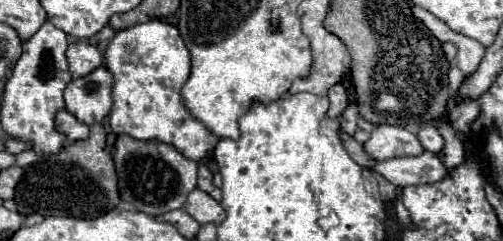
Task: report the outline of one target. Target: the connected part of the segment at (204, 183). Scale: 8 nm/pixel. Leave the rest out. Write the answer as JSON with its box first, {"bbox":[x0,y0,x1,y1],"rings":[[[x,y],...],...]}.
{"bbox":[197,165,221,201],"rings":[[[199,165],[199,181],[197,181],[197,185],[199,185],[201,191],[209,193],[215,201],[221,201],[221,191],[211,183],[211,173],[209,173],[209,169],[205,165]]]}

